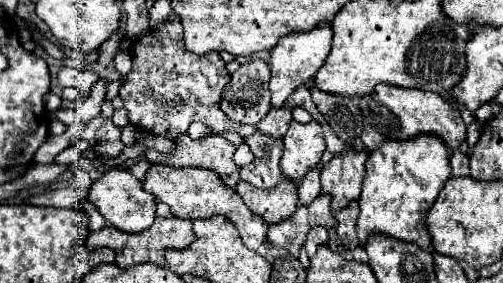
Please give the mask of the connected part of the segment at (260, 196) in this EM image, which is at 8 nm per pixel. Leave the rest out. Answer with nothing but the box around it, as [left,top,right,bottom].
[235,176,299,224]

